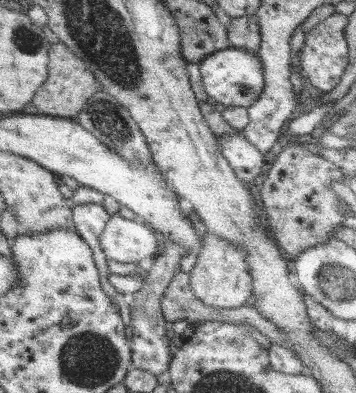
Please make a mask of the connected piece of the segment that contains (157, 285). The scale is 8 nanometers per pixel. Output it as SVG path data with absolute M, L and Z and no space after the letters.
M169 238L166 239L163 253L154 258L152 270L145 275L143 287L135 292L130 299L130 315L133 327L133 338L131 339L134 351L134 364L137 369L144 369L155 377L163 371L168 371L174 351L172 346L172 335L165 329L166 319L163 315L162 298L172 277L180 270L181 257L188 251Z

